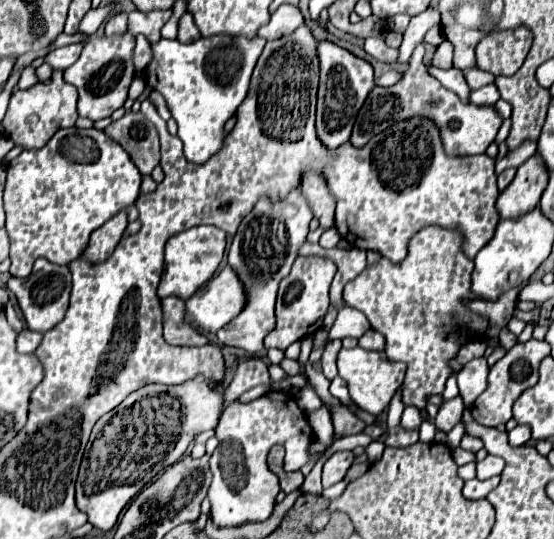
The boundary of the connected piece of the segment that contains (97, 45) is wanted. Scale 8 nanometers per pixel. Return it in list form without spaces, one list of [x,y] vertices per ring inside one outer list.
[[[127,32],[125,36],[113,36],[113,38],[95,38],[91,36],[79,60],[65,70],[65,82],[73,84],[79,90],[79,116],[101,120],[105,116],[111,116],[117,108],[121,108],[127,100],[127,88],[135,76],[135,68],[131,62],[135,38]]]

